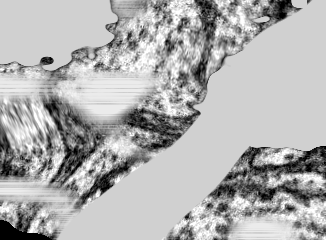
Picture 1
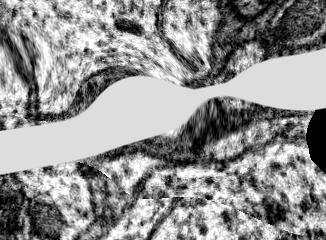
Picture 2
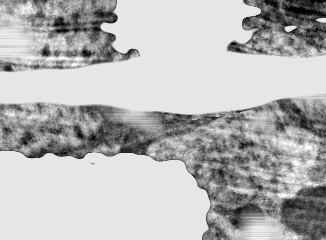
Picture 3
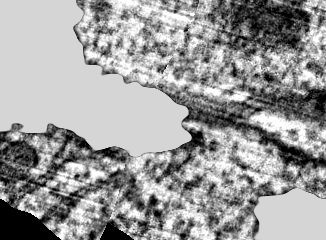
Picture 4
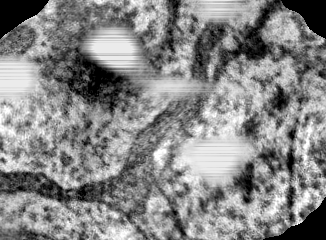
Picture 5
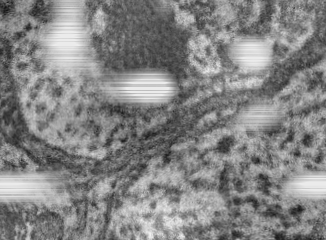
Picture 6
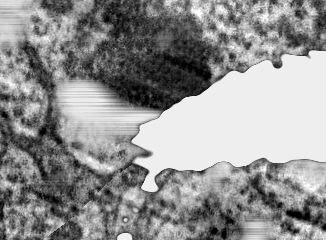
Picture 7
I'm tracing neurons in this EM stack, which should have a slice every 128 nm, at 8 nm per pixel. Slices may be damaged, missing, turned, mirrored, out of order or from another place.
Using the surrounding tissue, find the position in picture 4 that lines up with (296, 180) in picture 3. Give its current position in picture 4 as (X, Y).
(133, 18)

